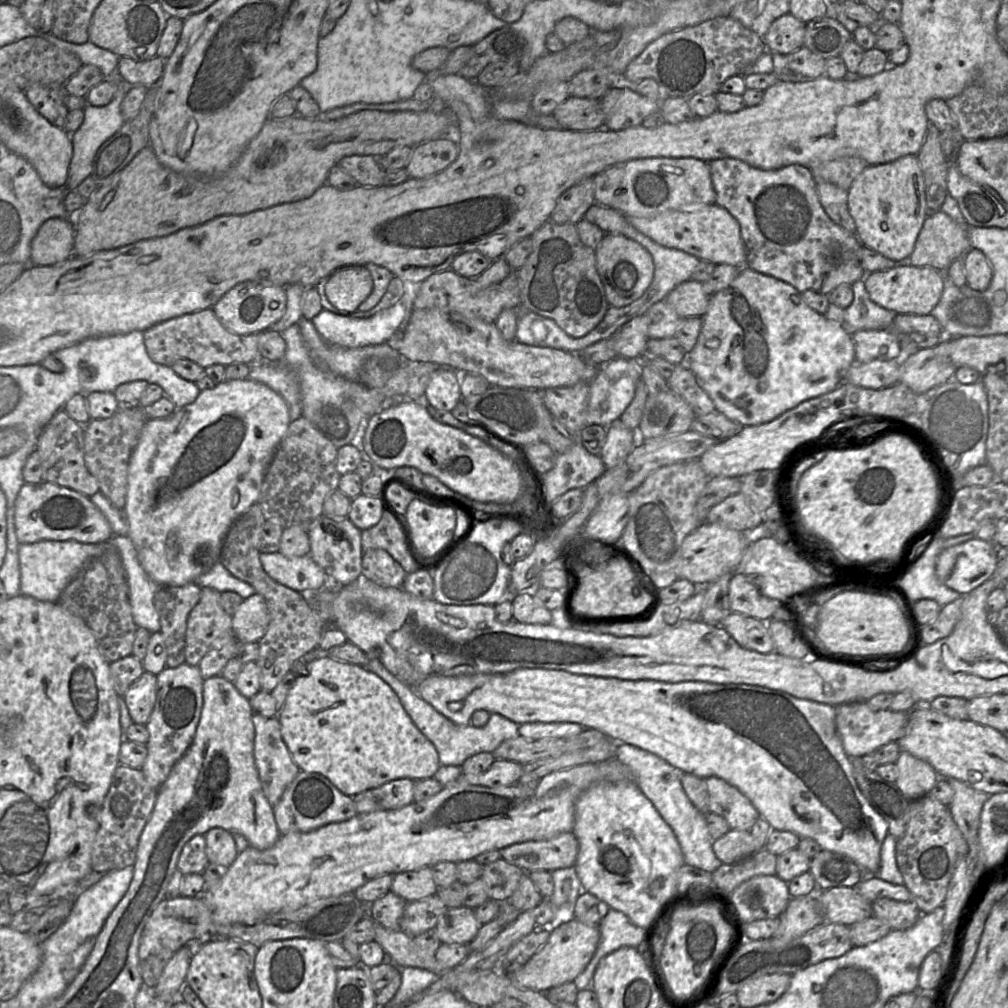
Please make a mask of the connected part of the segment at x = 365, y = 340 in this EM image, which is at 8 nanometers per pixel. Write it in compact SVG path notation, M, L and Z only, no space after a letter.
M398 301L393 306L367 318L338 315L323 309L312 319L312 322L320 336L328 343L348 348L357 348L387 343L388 339L405 325L406 320L407 307L403 302Z

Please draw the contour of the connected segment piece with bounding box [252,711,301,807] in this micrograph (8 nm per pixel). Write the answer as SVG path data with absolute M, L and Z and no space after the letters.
M253 711L252 721L255 729L255 765L258 770L263 792L270 805L274 807L279 802L285 789L301 770L293 761L292 756L282 738L281 725L278 717L266 718L258 713L254 713Z

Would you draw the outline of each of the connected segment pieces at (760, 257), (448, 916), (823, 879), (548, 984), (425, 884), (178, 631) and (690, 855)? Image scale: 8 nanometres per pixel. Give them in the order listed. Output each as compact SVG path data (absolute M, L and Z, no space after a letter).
M735 158L708 162L715 203L725 208L739 223L747 251L746 266L795 287L800 293L812 290L828 295L842 284L852 285L864 279L867 272L861 263L862 244L854 233L833 222L825 212L809 167L800 164L763 170Z
M470 907L448 908L434 927L442 943L469 944L476 936L482 924Z
M821 850L811 859L809 871L821 890L854 887L865 877L863 870L851 858L828 850Z
M571 919L554 929L543 948L534 954L515 973L505 973L520 986L546 993L548 989L566 982L572 982L592 959L600 939L598 926L584 924Z
M432 867L405 871L394 875L391 891L405 901L420 900L437 893Z
M195 583L184 586L161 586L154 596L166 645L166 667L185 662L186 630L189 615L199 602L202 589Z
M617 743L615 758L629 767L633 781L652 802L664 821L674 832L684 857L684 863L708 872L714 872L723 863L715 855L705 814L689 800L683 790L680 772L660 757L626 743Z

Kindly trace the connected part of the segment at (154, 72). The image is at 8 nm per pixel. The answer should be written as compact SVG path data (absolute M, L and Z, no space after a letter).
M159 56L144 61L120 57L117 73L127 85L143 85L149 88L161 79L165 67L164 60Z

